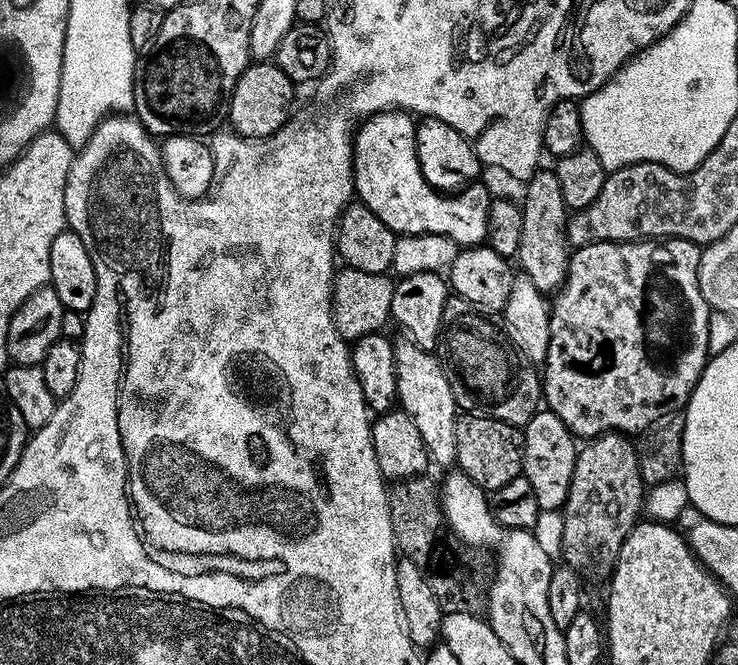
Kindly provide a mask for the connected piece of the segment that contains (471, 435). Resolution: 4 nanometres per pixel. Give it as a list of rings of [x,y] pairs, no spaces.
[[[460,414],[456,417],[456,437],[456,464],[459,471],[465,472],[485,493],[491,494],[498,490],[498,486],[506,486],[506,482],[522,474],[524,433],[517,425],[507,424],[493,416]]]

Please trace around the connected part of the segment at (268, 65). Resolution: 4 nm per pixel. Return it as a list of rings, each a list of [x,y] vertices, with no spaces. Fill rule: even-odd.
[[[252,62],[240,75],[234,86],[232,96],[228,99],[227,123],[234,129],[235,135],[250,140],[265,140],[273,136],[293,115],[292,79],[275,62]],[[236,127],[236,128],[235,128]]]

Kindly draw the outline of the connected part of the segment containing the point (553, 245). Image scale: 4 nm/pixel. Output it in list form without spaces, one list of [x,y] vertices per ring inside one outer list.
[[[541,167],[523,185],[524,200],[522,199],[522,242],[518,253],[520,260],[519,271],[527,276],[538,290],[552,294],[564,282],[568,272],[570,245],[568,242],[568,218],[570,209],[562,198],[562,186],[558,183],[555,171],[551,167]]]

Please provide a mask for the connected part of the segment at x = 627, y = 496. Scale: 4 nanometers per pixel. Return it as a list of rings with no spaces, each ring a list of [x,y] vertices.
[[[604,432],[585,444],[588,445],[576,453],[574,478],[562,509],[564,529],[560,532],[560,544],[569,565],[589,564],[608,574],[622,550],[622,542],[626,542],[630,530],[641,519],[646,485],[638,470],[636,445],[625,433]]]

